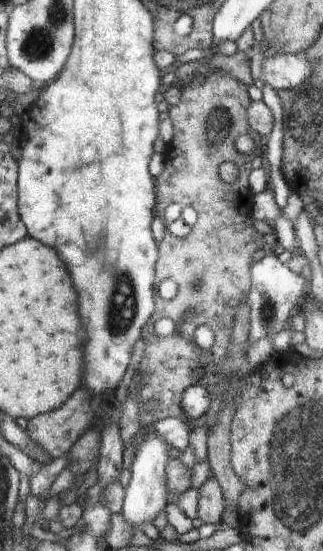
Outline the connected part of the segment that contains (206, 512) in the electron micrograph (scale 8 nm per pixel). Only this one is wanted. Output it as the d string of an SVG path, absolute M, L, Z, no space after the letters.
M209 477L198 490L197 517L207 524L217 524L225 511L223 493L215 477Z

